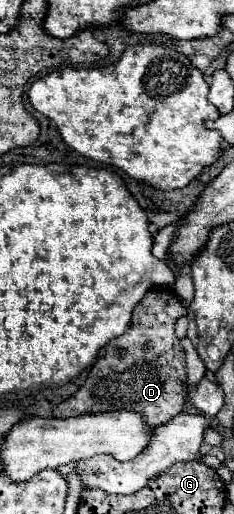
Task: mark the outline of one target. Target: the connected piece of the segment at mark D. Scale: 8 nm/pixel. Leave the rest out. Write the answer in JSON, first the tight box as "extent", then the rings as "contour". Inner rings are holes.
{"extent":[53,285,187,427],"contour":[[[165,285],[149,289],[143,301],[133,309],[129,329],[103,347],[103,353],[89,369],[85,383],[71,399],[53,409],[53,417],[67,419],[85,413],[95,415],[131,409],[143,417],[147,427],[157,427],[181,413],[183,403],[187,401],[187,365],[183,345],[175,335],[175,321],[185,313],[187,307],[181,303],[175,289]],[[145,343],[151,343],[147,351],[143,349]],[[117,349],[125,351],[123,359],[117,357]]]}

